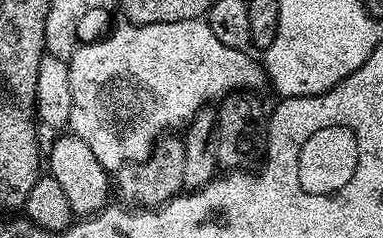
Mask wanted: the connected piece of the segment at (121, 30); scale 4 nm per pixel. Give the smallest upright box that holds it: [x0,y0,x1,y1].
[68,19,267,173]

